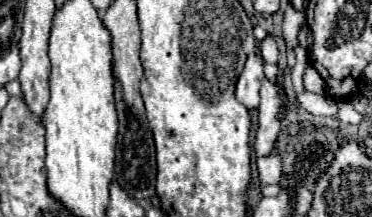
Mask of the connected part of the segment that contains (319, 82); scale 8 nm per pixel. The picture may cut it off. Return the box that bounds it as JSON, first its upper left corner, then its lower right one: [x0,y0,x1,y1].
[305,67,325,93]

